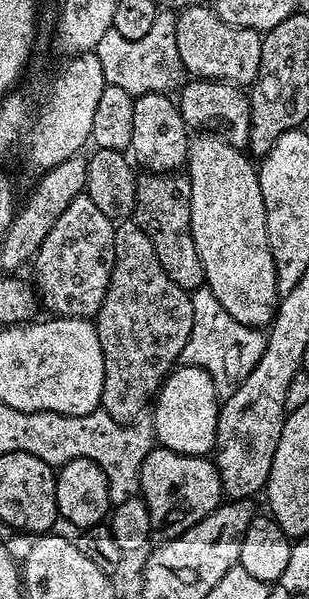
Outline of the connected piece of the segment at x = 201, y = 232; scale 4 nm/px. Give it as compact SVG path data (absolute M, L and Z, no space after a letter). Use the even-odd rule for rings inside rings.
M201 132L190 141L187 177L191 184L191 232L199 260L203 260L205 285L215 300L219 300L239 324L265 328L277 315L279 295L275 284L275 260L271 256L271 244L267 244L263 192L259 192L257 166L249 161L250 155L244 149L225 141L219 134Z

